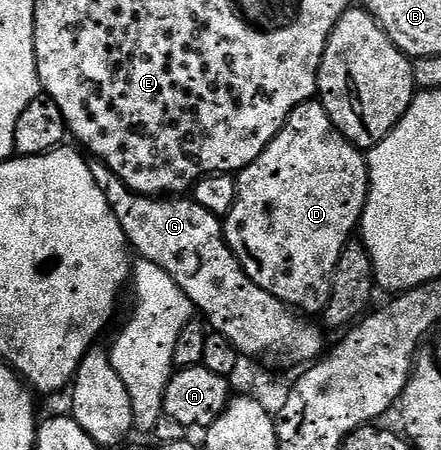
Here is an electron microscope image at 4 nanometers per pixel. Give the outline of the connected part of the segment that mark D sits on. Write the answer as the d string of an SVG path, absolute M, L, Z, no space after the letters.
M311 99L305 101L291 111L290 118L282 125L282 130L272 139L272 143L268 143L268 147L264 147L261 155L247 169L243 169L237 174L236 199L224 218L226 246L234 252L240 267L246 272L248 279L252 279L252 283L256 283L256 287L268 291L268 295L280 299L285 305L290 306L291 309L301 311L303 314L321 314L325 310L330 298L330 280L334 274L334 264L342 248L346 246L347 241L351 240L352 234L359 228L362 209L365 207L367 189L369 187L366 159L367 154L363 150L359 149L357 145L353 145L339 129L335 129L328 111L324 111L321 100Z

